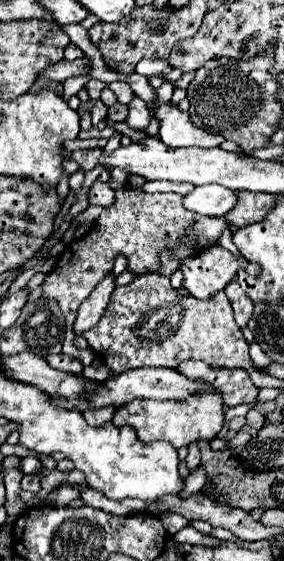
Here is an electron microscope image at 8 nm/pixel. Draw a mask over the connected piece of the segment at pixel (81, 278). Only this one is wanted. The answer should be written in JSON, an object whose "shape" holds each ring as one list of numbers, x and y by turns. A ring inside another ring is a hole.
{"shape":[[128,184,116,190,116,204,104,208,100,218,90,226,90,232,80,238,72,240,56,268,44,280,44,298,56,298,65,318,65,337,62,342,62,353,78,359,84,366,91,365,95,353,91,348,81,351,74,347,75,333,72,332,76,312,80,302,84,302,96,284,112,270,114,258,124,254,128,258,128,270,134,274,146,274,158,270,158,256,162,250,170,250,180,260,190,258,204,250,206,246,216,244,222,230,228,228,228,222,220,218,206,218,200,214,192,214,182,206,180,194,146,194,140,188,130,188]]}

